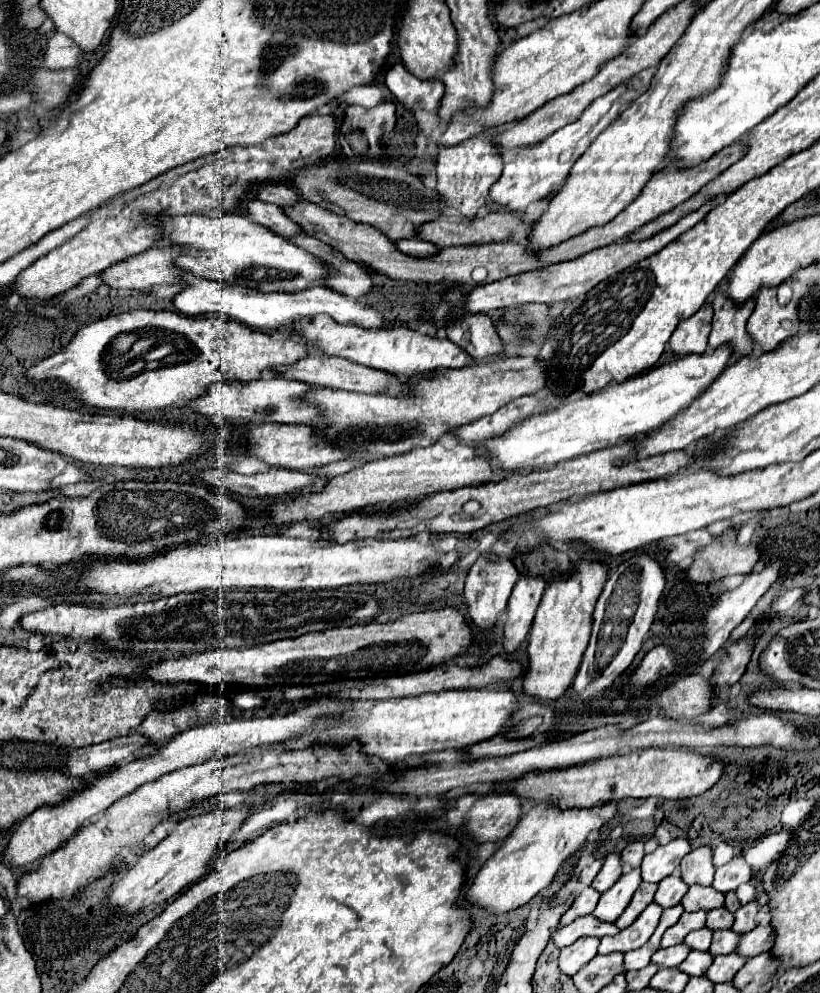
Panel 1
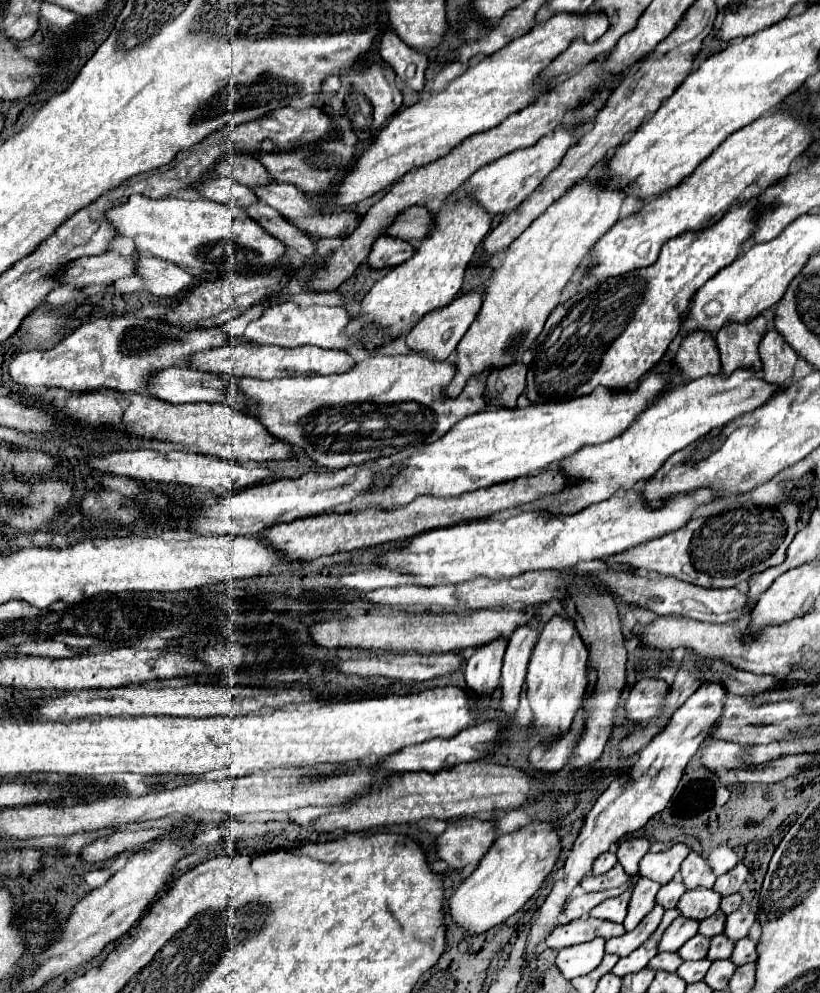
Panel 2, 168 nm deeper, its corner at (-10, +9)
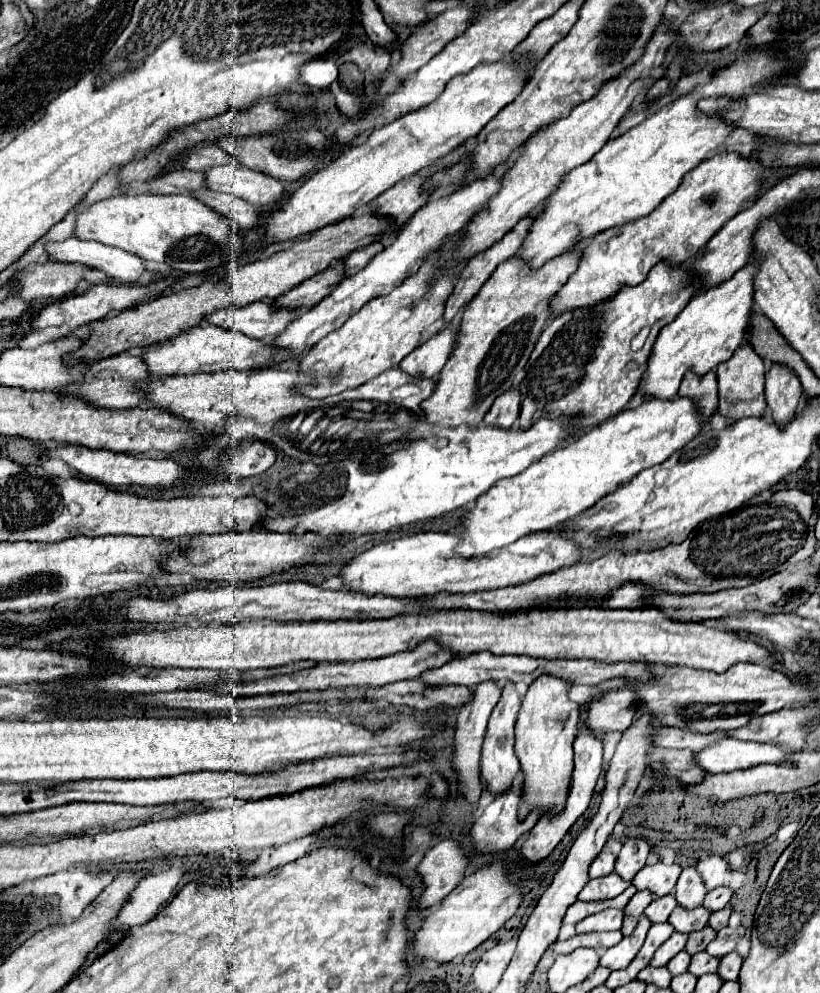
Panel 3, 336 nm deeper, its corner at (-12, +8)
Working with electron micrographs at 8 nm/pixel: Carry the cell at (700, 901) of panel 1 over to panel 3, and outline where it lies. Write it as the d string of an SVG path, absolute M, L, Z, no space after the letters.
M677 906L669 916L669 924L675 928L675 932L689 934L693 930L705 928L707 920L709 920L709 914L711 912L703 910L703 906L695 908L695 910L683 910L681 906Z

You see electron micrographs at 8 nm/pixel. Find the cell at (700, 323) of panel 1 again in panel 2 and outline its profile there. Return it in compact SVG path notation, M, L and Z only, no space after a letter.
M691 331L681 337L681 345L675 353L675 363L679 365L685 379L699 379L709 373L719 373L719 351L715 337L705 331Z

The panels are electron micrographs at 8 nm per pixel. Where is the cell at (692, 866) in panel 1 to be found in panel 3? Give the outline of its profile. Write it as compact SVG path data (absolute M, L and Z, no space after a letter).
M685 868L679 876L675 892L673 892L677 904L687 910L693 910L693 908L701 906L705 894L707 894L707 890L705 890L705 884L703 884L699 872L695 868Z

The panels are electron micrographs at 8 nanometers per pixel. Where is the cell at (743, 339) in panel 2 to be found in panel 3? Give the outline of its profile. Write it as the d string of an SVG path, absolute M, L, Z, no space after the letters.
M743 342L735 354L723 362L717 368L717 380L719 380L719 414L727 420L727 424L733 424L747 416L759 416L763 418L767 412L765 404L765 374L767 374L767 360L759 358L747 342Z

